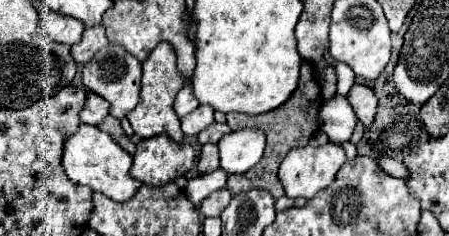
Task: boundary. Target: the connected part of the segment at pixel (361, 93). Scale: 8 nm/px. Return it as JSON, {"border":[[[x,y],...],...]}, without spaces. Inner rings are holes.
{"border":[[[355,83],[351,87],[351,91],[347,93],[347,101],[351,103],[357,119],[369,127],[375,119],[375,111],[377,111],[377,97],[375,93],[367,87],[367,85],[361,85],[361,83]]]}

